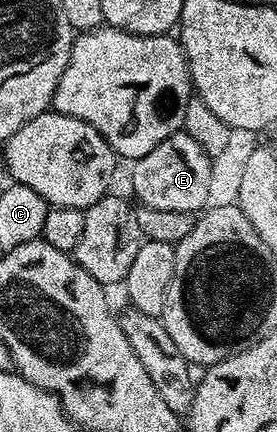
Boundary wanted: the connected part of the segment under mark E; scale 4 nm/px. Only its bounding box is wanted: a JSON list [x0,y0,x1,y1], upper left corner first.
[133,133,212,213]

